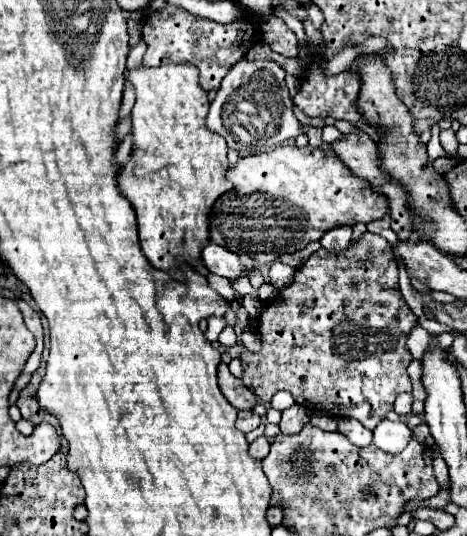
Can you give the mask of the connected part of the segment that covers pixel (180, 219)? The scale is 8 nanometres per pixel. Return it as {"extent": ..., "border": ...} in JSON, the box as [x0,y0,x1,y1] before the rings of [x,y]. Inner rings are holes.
{"extent":[118,62,232,280],"border":[[[190,62],[164,64],[158,68],[138,66],[130,70],[130,84],[136,90],[136,104],[132,110],[132,154],[130,160],[120,168],[118,190],[132,204],[138,218],[138,234],[144,256],[152,266],[170,272],[174,278],[182,280],[178,274],[178,264],[186,262],[200,274],[208,274],[200,260],[200,248],[208,244],[208,212],[216,198],[224,194],[232,184],[224,178],[228,168],[226,140],[214,134],[206,126],[208,96],[198,84],[198,70]]]}

